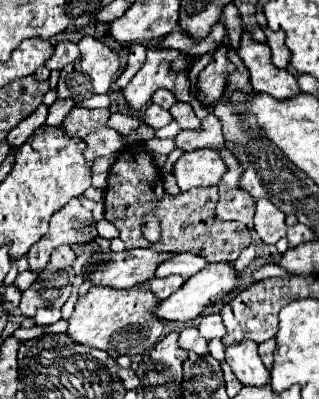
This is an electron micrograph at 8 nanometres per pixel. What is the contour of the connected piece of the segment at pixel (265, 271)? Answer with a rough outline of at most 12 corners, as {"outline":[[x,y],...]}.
{"outline":[[273,264],[257,268],[251,276],[251,282],[259,282],[271,276],[289,276],[283,268]]}

